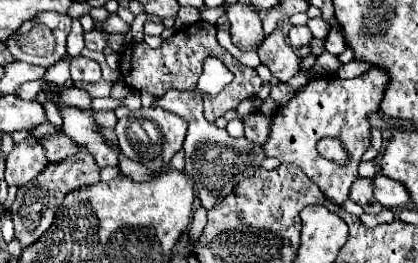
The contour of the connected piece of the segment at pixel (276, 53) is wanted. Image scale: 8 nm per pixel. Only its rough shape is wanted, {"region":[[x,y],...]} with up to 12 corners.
{"region":[[281,30],[257,50],[261,62],[281,82],[299,74],[301,58]]}

